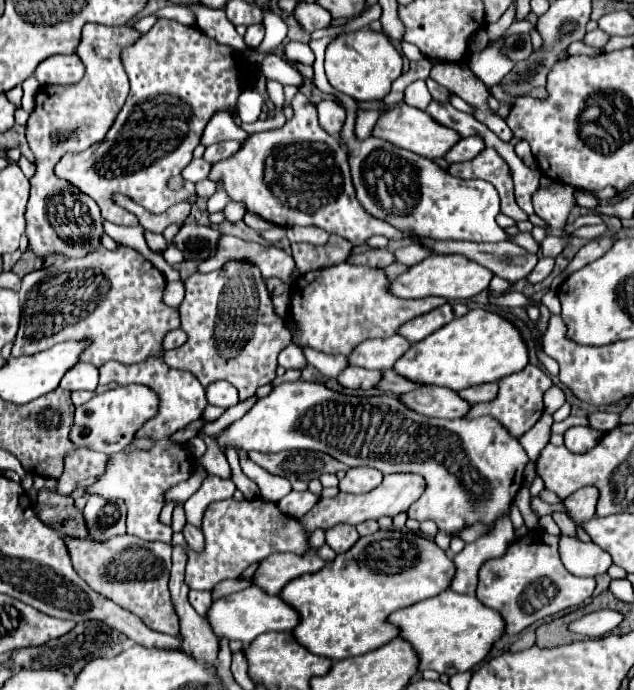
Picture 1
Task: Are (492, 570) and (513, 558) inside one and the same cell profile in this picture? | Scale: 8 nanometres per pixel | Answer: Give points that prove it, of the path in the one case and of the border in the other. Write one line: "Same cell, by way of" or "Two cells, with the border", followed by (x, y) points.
Same cell, by way of (502, 564)

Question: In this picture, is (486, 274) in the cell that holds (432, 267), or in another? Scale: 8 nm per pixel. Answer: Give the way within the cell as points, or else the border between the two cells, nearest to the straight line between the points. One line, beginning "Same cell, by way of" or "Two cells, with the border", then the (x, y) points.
Same cell, by way of (458, 269)

